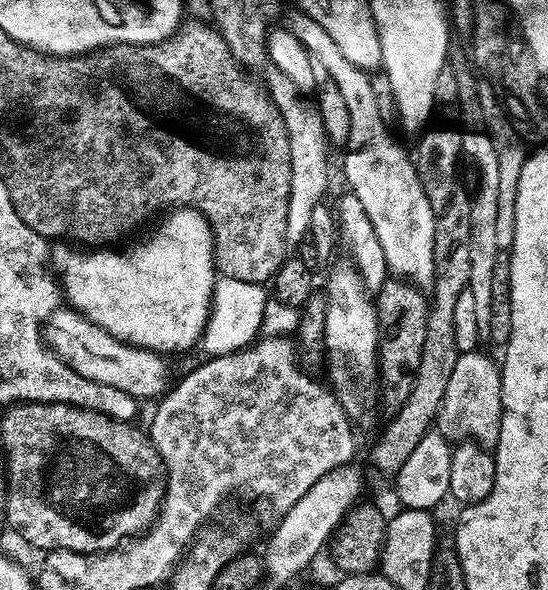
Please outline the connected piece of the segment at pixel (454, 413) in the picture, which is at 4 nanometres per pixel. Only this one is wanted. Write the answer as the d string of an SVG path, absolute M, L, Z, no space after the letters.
M483 352L461 354L447 385L438 415L438 430L452 444L477 442L485 450L495 451L502 436L502 366Z

